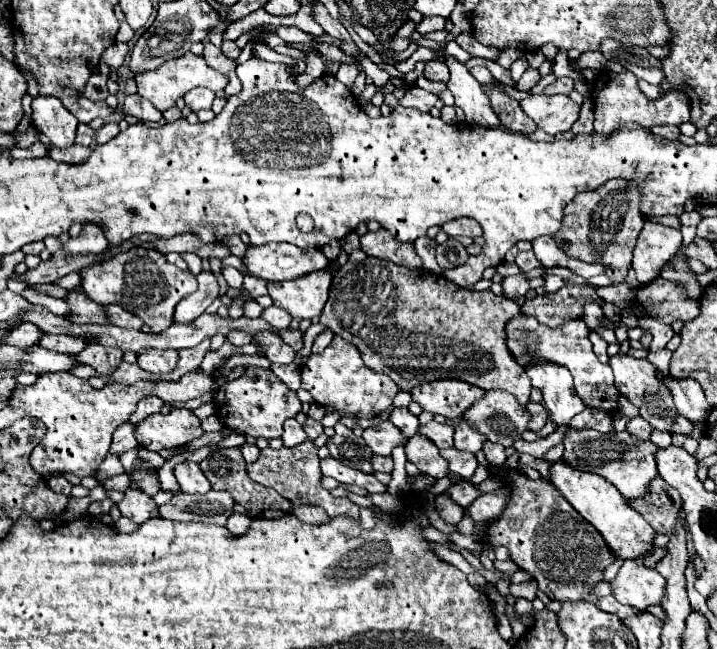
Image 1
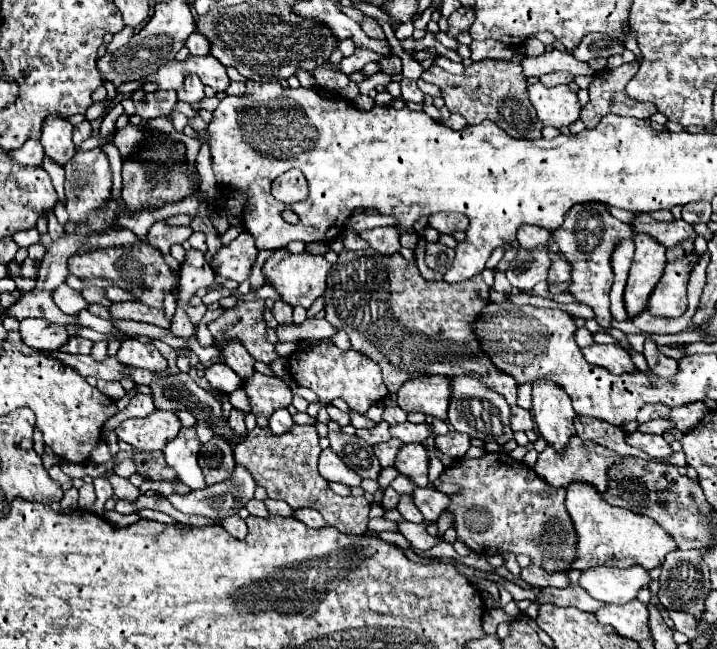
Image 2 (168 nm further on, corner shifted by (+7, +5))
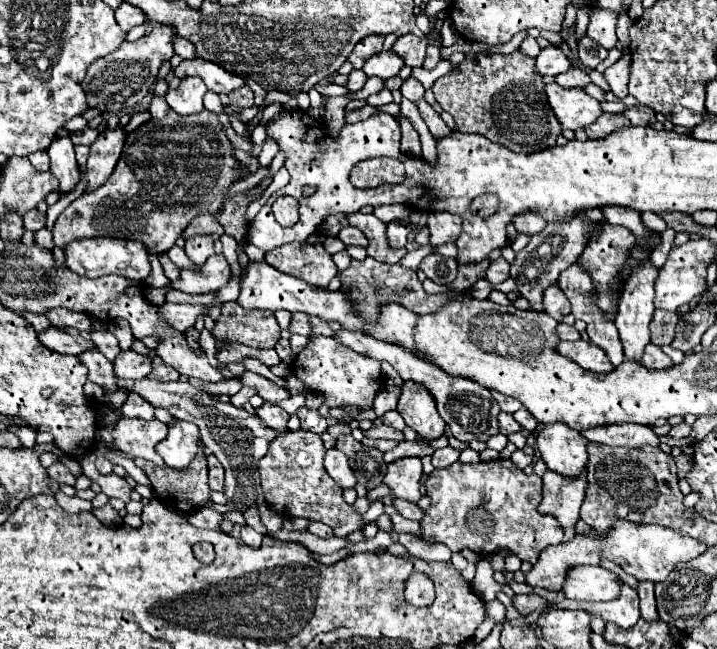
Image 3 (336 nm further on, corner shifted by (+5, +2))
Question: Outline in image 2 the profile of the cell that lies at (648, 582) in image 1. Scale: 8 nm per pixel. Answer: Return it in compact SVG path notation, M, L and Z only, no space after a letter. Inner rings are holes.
M590 567L588 571L582 571L578 581L578 585L588 591L590 597L614 605L636 599L638 591L648 583L650 575L642 567Z

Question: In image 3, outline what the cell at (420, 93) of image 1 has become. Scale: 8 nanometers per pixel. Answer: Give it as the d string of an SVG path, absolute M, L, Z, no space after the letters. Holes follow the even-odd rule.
M414 78L404 80L400 92L402 92L404 98L408 98L408 100L412 100L412 102L418 102L418 100L424 98L424 86L422 86L418 80L414 80Z

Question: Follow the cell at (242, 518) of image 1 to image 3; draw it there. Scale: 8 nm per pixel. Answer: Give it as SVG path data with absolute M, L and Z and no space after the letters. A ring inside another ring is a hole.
M242 526L242 530L240 530L240 538L248 544L248 546L254 546L254 548L258 548L260 544L262 544L262 534L258 534L254 528L250 528L250 526Z

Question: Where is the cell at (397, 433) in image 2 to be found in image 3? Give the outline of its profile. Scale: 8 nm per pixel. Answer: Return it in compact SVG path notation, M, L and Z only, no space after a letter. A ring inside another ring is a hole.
M378 426L378 428L370 428L370 430L366 430L364 432L368 438L392 438L392 440L396 440L396 442L402 442L404 440L404 434L402 432L398 432L398 430L394 430L394 428L388 428L388 426Z

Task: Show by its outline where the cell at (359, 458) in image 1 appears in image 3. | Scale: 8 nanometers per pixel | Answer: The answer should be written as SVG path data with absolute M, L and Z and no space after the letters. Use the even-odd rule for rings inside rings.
M338 436L336 448L348 456L350 468L354 470L358 484L362 484L366 490L372 490L382 484L388 464L384 462L380 450L366 448L362 446L362 442L350 440L350 436Z

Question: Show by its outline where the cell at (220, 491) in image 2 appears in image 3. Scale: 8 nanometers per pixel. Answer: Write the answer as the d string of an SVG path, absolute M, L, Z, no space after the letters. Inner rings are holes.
M116 376L116 382L120 388L140 394L144 400L148 400L156 408L168 410L178 420L194 422L198 424L200 438L204 446L220 460L220 464L226 470L226 484L224 484L224 496L226 496L226 508L244 512L250 506L264 504L264 494L260 488L258 478L258 460L266 454L268 444L278 436L272 428L268 428L256 414L250 414L246 410L234 408L230 402L216 400L208 392L202 392L200 388L194 388L188 382L160 382L152 378L142 378L138 382L126 382L124 378Z

